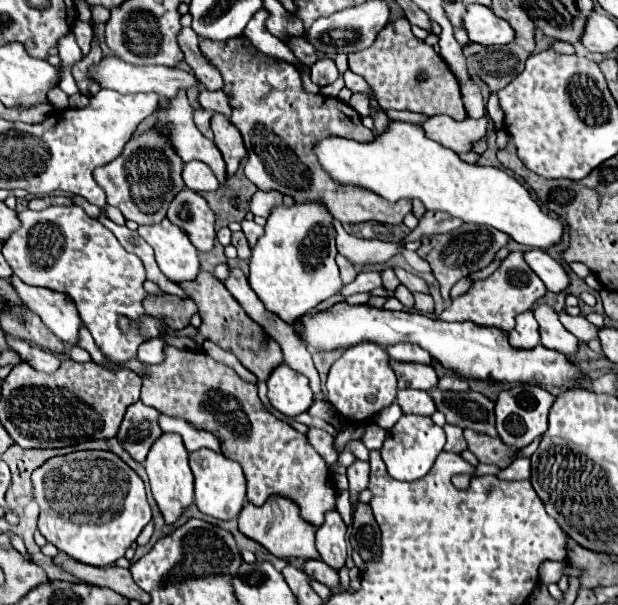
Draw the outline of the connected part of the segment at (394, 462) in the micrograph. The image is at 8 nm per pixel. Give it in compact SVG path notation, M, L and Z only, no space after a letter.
M403 415L391 431L387 431L387 437L381 447L381 457L387 465L387 473L393 479L403 481L415 481L421 475L429 473L433 467L437 455L443 451L445 445L445 433L441 427L437 427L431 417L417 417L417 415Z

